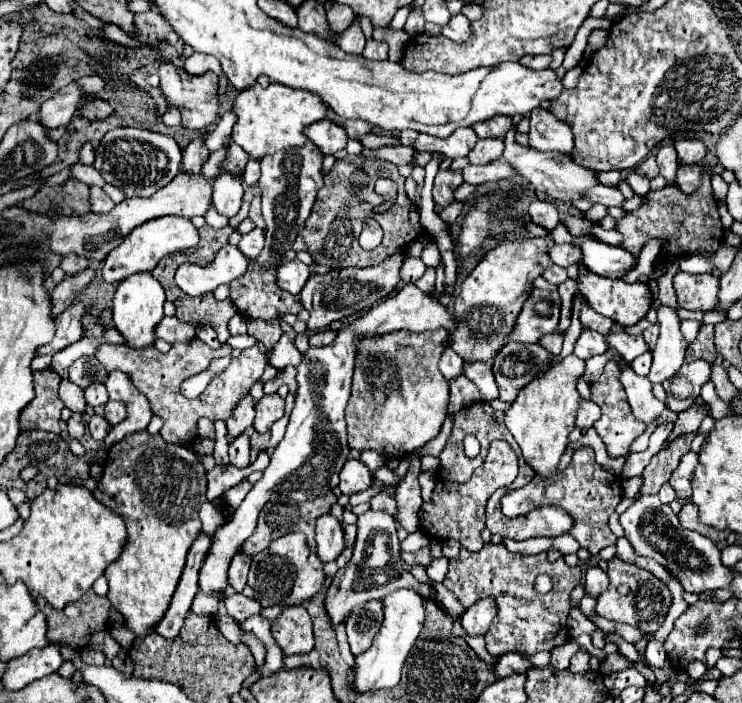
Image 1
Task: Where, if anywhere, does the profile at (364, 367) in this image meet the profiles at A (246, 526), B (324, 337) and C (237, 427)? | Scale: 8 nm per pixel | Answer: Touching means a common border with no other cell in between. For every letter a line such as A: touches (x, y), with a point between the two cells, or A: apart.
A: touches (356, 360)
B: apart
C: apart

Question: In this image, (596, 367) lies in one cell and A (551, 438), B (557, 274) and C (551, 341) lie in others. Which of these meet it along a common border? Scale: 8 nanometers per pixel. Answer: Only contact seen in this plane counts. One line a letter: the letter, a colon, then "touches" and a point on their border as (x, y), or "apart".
A: touches (584, 367)
B: apart
C: apart

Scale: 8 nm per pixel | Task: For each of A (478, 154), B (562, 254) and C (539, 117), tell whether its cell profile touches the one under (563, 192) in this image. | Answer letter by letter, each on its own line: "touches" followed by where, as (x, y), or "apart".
A: touches (502, 146)
B: apart
C: touches (549, 151)

